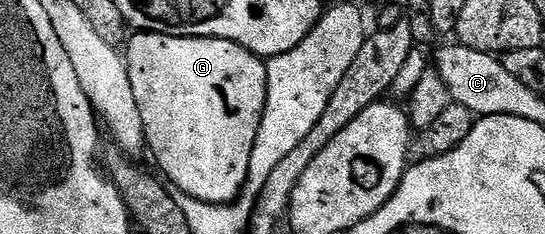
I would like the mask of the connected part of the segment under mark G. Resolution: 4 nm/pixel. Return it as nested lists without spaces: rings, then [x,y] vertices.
[[[143,31],[135,34],[136,38],[129,40],[126,45],[126,64],[130,87],[134,87],[134,99],[138,103],[138,111],[142,111],[142,127],[144,128],[144,143],[147,152],[152,153],[156,165],[173,181],[179,192],[195,201],[205,201],[213,207],[228,207],[232,200],[239,195],[248,185],[248,172],[250,159],[254,151],[254,143],[258,139],[258,127],[262,123],[262,115],[266,107],[268,94],[268,67],[267,64],[249,49],[244,49],[238,43],[218,39],[217,37],[171,37],[161,33],[146,33]]]

